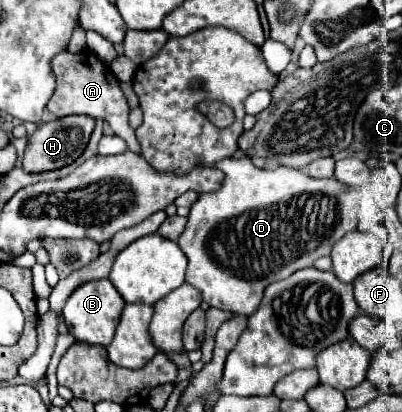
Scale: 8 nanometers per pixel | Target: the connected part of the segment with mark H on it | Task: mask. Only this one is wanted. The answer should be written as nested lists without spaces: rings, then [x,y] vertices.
[[[68,115],[50,123],[42,123],[28,139],[28,145],[22,157],[22,169],[26,173],[44,173],[44,171],[60,169],[74,163],[84,153],[92,129],[94,129],[94,119],[86,115]]]

